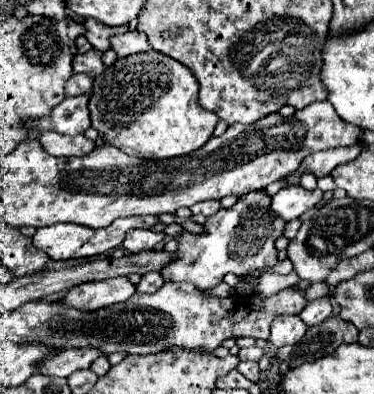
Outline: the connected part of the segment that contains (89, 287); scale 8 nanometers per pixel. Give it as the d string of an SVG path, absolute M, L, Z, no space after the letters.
M109 278L101 282L85 282L69 290L63 298L63 304L75 304L77 308L97 310L103 306L111 306L117 302L129 300L137 292L135 284L129 278Z

